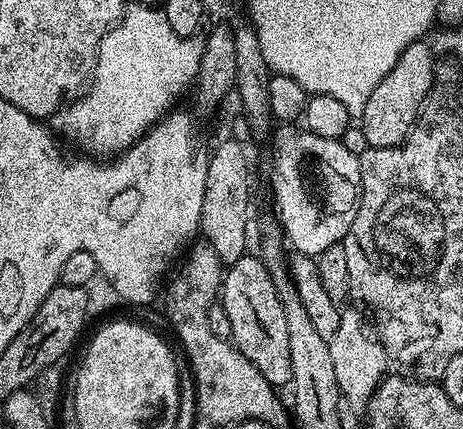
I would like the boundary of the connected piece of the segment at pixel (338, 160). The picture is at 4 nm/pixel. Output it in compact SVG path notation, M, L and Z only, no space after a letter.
M280 126L277 129L276 137L272 140L272 200L276 203L275 219L285 241L295 251L318 257L322 250L341 243L354 222L356 208L360 205L360 157L347 148L347 143L318 138L318 134L310 134L303 126Z

